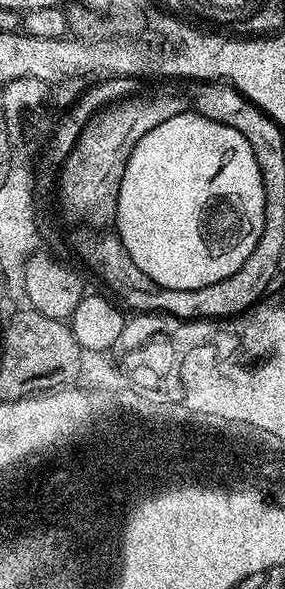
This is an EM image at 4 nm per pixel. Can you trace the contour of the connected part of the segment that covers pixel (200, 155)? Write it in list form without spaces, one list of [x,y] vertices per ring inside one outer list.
[[[186,112],[173,116],[171,120],[158,124],[151,132],[145,133],[140,142],[132,150],[132,154],[125,164],[123,179],[120,181],[119,194],[113,201],[113,217],[120,241],[125,246],[125,252],[129,252],[133,263],[137,268],[151,278],[156,287],[165,289],[194,290],[202,282],[212,282],[216,276],[230,273],[231,269],[239,265],[239,261],[245,258],[245,252],[250,250],[260,237],[261,229],[261,198],[260,198],[260,176],[261,171],[255,170],[255,158],[253,148],[249,141],[245,140],[235,128],[228,124],[218,123],[217,120],[207,119],[196,112]]]

